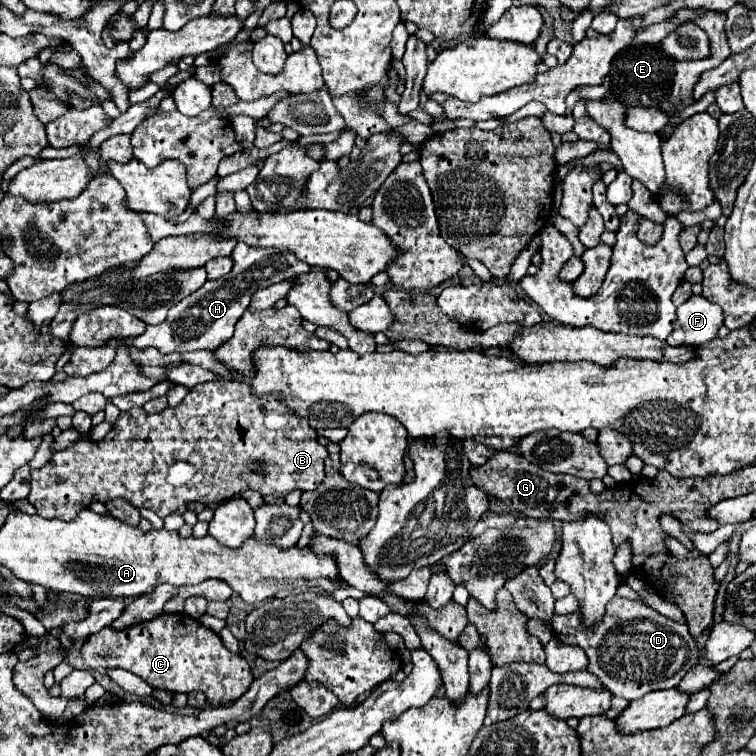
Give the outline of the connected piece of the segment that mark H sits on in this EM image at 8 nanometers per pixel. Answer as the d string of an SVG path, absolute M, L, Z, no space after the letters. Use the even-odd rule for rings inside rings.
M239 242L231 258L235 260L235 264L225 278L207 280L197 292L189 294L189 298L183 298L177 306L173 306L165 322L157 326L147 326L143 334L125 338L125 342L137 348L153 346L159 348L161 352L177 352L177 350L183 352L183 350L201 350L201 348L215 350L233 336L235 322L249 308L253 292L283 282L285 278L309 272L309 266L305 266L305 262L301 262L295 254L277 248L255 248Z

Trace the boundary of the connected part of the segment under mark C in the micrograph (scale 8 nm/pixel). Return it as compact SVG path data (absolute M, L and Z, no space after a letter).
M161 614L149 622L129 626L129 630L113 630L107 626L87 638L81 648L81 658L87 670L95 670L99 674L107 674L111 668L123 668L141 676L151 688L173 694L199 690L207 696L211 706L235 702L253 682L251 668L243 656L229 652L219 634L193 618L185 618L183 614Z

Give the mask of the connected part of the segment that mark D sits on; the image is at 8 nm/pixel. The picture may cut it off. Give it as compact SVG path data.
M619 596L609 602L605 618L597 626L583 630L577 612L567 616L555 614L553 632L561 642L581 646L589 658L587 670L593 672L611 694L627 700L637 700L653 690L675 688L685 672L699 660L699 646L689 634L687 624L665 618L641 602Z

